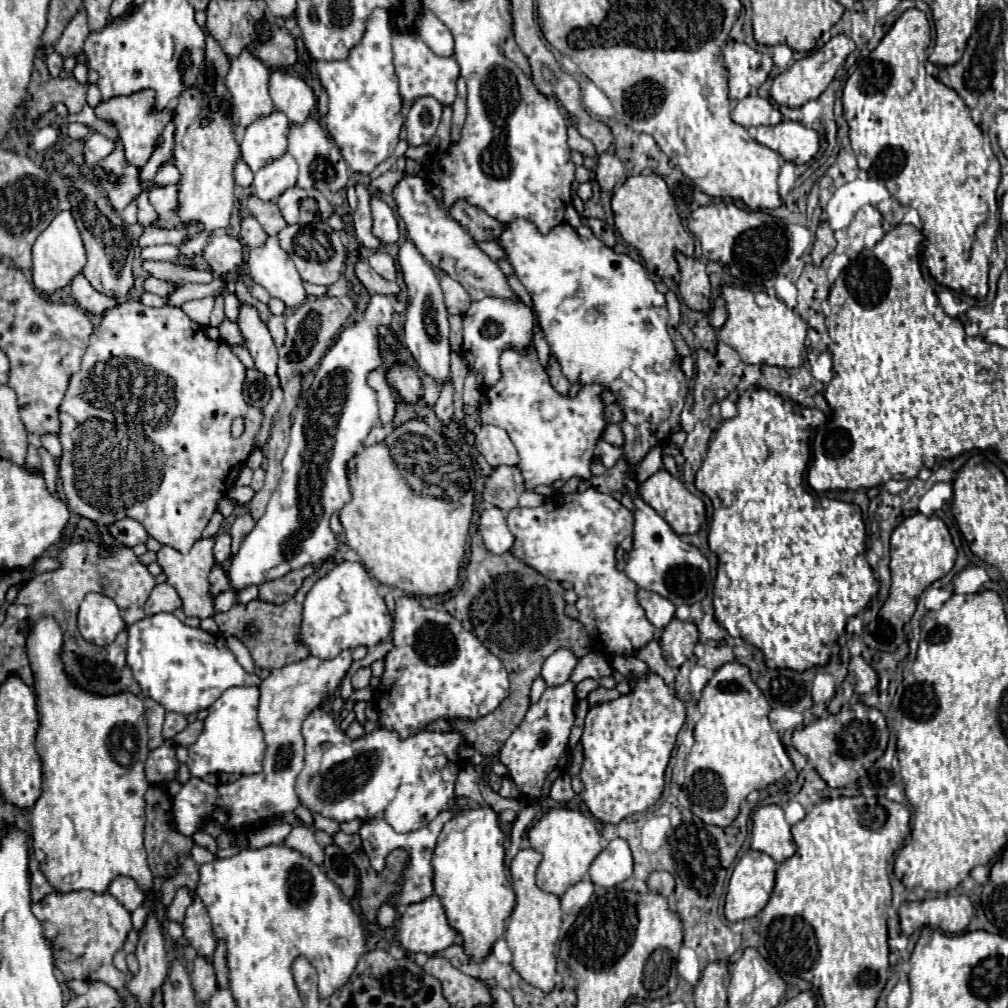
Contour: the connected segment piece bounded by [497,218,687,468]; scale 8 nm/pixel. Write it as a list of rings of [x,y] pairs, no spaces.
[[[517,218],[513,222],[507,222],[505,224],[505,230],[501,232],[501,236],[497,238],[497,242],[501,244],[501,248],[505,250],[507,254],[507,260],[509,264],[513,266],[515,270],[515,276],[519,278],[519,282],[527,288],[527,292],[531,294],[531,300],[533,300],[533,306],[535,306],[535,312],[539,316],[539,326],[545,334],[545,340],[551,348],[551,354],[555,356],[555,360],[561,364],[561,370],[565,374],[565,378],[571,382],[571,384],[581,384],[581,386],[587,386],[587,384],[601,384],[603,388],[607,388],[609,392],[615,394],[615,402],[621,406],[621,412],[623,412],[623,422],[621,422],[621,430],[623,430],[623,458],[627,460],[629,468],[631,466],[637,466],[641,464],[641,460],[647,456],[647,452],[653,448],[653,446],[661,446],[663,440],[669,440],[669,436],[673,432],[679,432],[681,430],[681,422],[679,422],[679,414],[685,406],[685,396],[687,396],[687,378],[681,370],[681,356],[675,352],[675,346],[669,338],[669,332],[667,332],[667,308],[665,308],[665,296],[661,292],[657,292],[655,288],[655,282],[647,276],[645,268],[631,260],[629,256],[625,254],[617,254],[613,252],[611,248],[607,248],[601,240],[597,240],[593,236],[593,232],[587,228],[587,226],[579,226],[579,228],[573,228],[569,224],[559,224],[555,226],[555,230],[551,230],[551,234],[547,236],[541,236],[539,230],[535,230],[535,224],[531,224],[529,220],[525,218]]]

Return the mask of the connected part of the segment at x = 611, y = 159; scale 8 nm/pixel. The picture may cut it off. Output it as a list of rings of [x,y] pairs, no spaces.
[[[605,152],[597,160],[595,174],[597,174],[597,182],[599,182],[601,190],[609,192],[609,190],[615,188],[619,178],[625,174],[625,168],[623,168],[621,160],[613,152]]]

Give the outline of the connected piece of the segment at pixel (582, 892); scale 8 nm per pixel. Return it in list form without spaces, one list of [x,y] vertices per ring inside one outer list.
[[[581,880],[575,886],[571,886],[563,896],[561,896],[561,910],[565,914],[577,914],[593,896],[593,882],[591,880]]]

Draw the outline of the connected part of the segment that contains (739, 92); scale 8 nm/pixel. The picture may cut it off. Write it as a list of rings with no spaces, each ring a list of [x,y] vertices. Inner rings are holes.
[[[727,40],[723,48],[723,64],[729,72],[729,98],[741,100],[755,92],[769,76],[773,60],[769,54],[757,52],[743,42]]]

